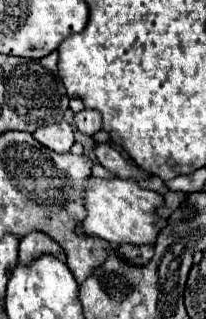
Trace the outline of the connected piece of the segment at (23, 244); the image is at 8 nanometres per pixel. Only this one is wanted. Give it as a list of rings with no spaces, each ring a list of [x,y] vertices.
[[[30,232],[28,236],[24,236],[20,240],[18,262],[22,262],[24,266],[30,266],[30,262],[34,262],[34,258],[44,256],[44,254],[52,254],[52,256],[60,258],[62,262],[66,262],[66,254],[60,248],[60,244],[42,232]]]

